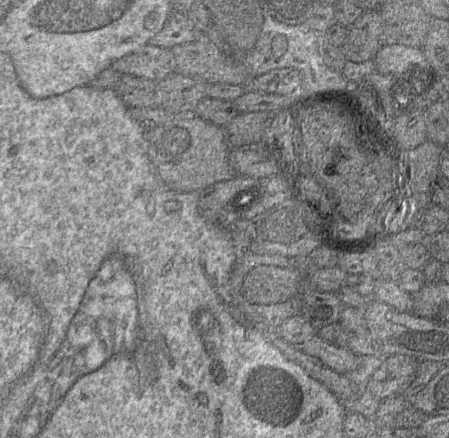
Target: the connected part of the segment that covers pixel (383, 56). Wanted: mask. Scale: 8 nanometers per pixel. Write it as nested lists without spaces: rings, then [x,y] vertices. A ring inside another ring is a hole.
[[[399,42],[381,46],[374,57],[375,70],[381,74],[410,74],[431,78],[433,74],[421,48]]]

